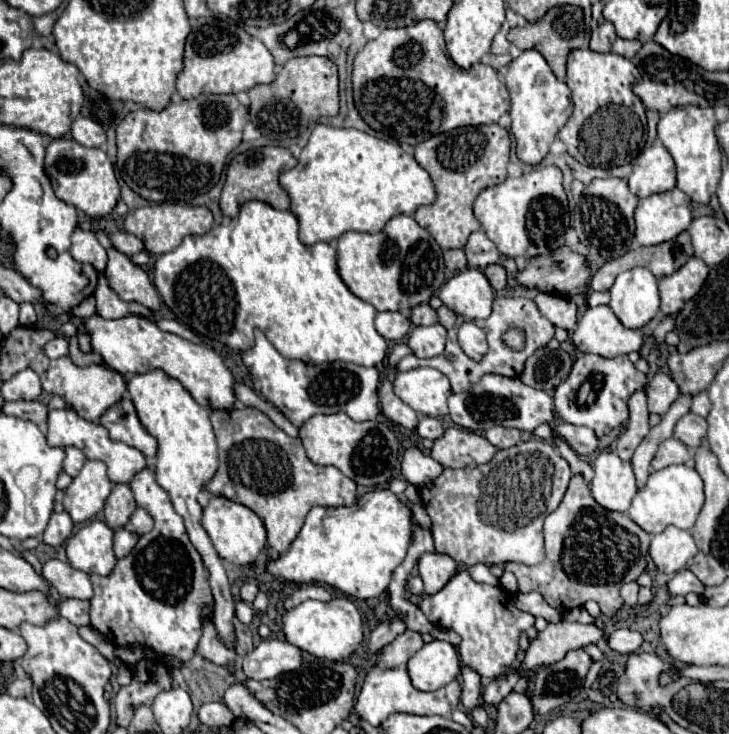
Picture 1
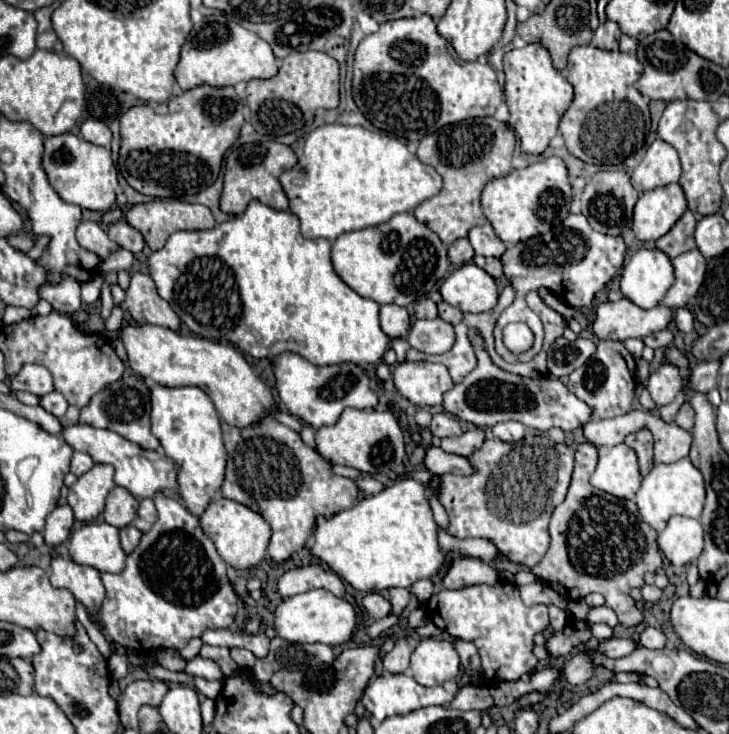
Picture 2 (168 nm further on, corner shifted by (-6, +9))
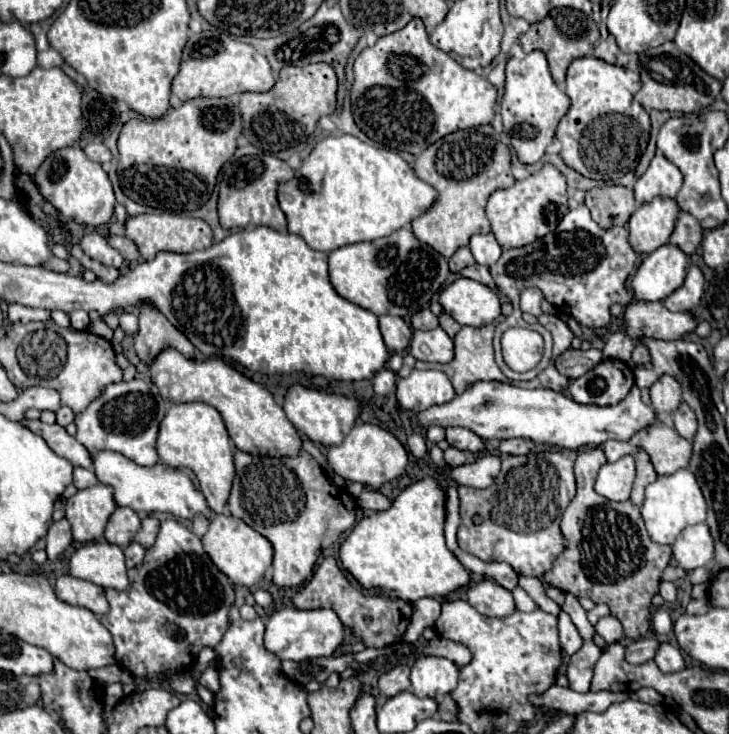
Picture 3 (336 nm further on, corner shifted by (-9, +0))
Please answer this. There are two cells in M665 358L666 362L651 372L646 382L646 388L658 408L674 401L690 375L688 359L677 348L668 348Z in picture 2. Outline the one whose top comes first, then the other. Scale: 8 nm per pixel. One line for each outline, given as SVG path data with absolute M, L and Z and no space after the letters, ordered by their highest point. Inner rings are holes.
M672 347L666 350L665 358L670 365L675 365L676 368L679 369L681 375L683 376L683 380L686 383L690 375L686 355L682 354L677 348Z
M667 361L650 373L646 382L646 388L658 408L672 403L684 387L685 382L679 369Z

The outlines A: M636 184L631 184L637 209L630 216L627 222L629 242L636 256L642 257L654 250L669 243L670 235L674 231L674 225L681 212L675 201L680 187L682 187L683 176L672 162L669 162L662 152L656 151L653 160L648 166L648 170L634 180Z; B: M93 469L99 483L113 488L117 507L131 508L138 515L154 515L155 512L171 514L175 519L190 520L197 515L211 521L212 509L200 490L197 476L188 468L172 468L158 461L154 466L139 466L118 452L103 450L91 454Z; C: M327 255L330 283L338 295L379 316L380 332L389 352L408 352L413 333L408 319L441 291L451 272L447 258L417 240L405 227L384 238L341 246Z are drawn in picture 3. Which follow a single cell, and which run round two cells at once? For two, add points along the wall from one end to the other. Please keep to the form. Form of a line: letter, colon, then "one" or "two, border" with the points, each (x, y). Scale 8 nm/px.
A: two, border (674, 199), (656, 196), (637, 207)
B: one
C: two, border (379, 317), (387, 313), (398, 315), (407, 320)

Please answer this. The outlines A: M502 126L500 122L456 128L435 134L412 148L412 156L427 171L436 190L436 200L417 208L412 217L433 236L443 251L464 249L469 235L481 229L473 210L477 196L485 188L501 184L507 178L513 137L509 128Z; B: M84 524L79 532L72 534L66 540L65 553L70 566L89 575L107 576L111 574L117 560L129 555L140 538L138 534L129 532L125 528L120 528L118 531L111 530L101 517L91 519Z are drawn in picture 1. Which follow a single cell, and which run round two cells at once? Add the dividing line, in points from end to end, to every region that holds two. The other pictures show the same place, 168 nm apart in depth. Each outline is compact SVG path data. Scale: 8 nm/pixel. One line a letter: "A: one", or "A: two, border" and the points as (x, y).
A: one
B: two, border (114, 531), (113, 552), (118, 558)

